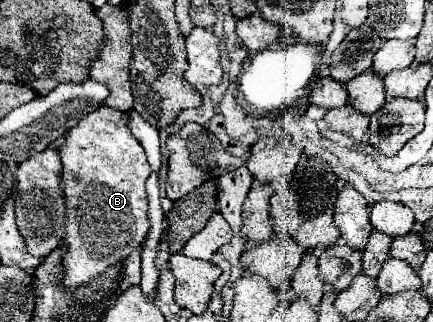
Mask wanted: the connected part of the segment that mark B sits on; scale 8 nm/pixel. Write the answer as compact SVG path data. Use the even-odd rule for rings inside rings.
M100 107L88 113L74 125L62 139L60 161L62 161L62 179L60 187L64 191L64 199L68 205L66 221L64 221L64 241L62 245L68 249L66 257L62 257L62 285L68 293L76 293L76 289L88 285L94 277L104 273L108 267L122 263L130 253L142 245L150 223L148 223L148 199L144 183L152 173L146 153L142 145L132 137L128 129L128 115L110 107Z

